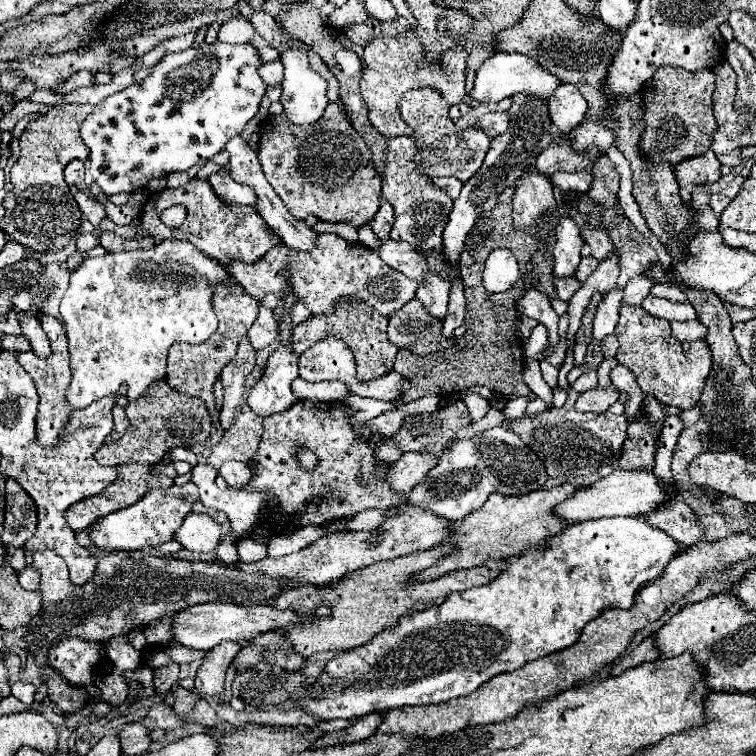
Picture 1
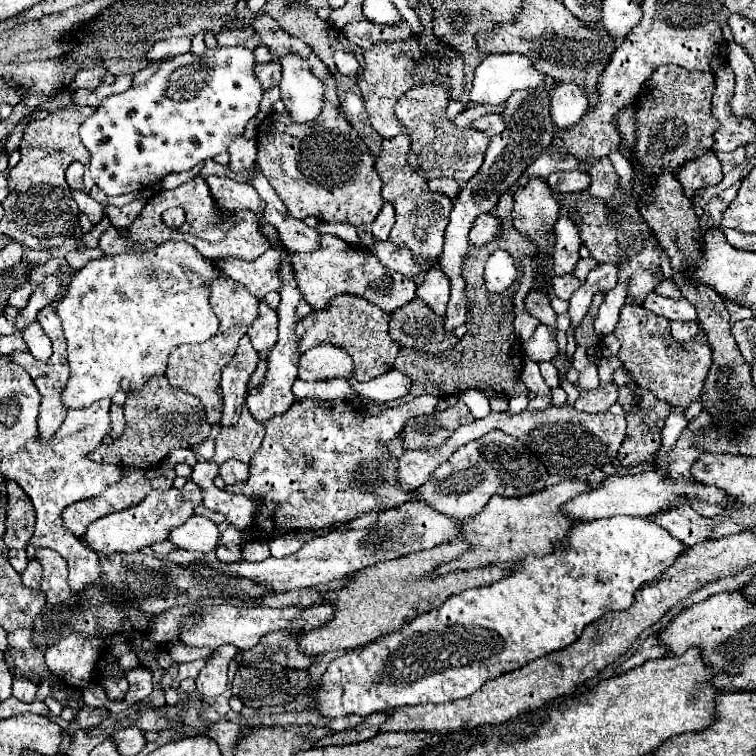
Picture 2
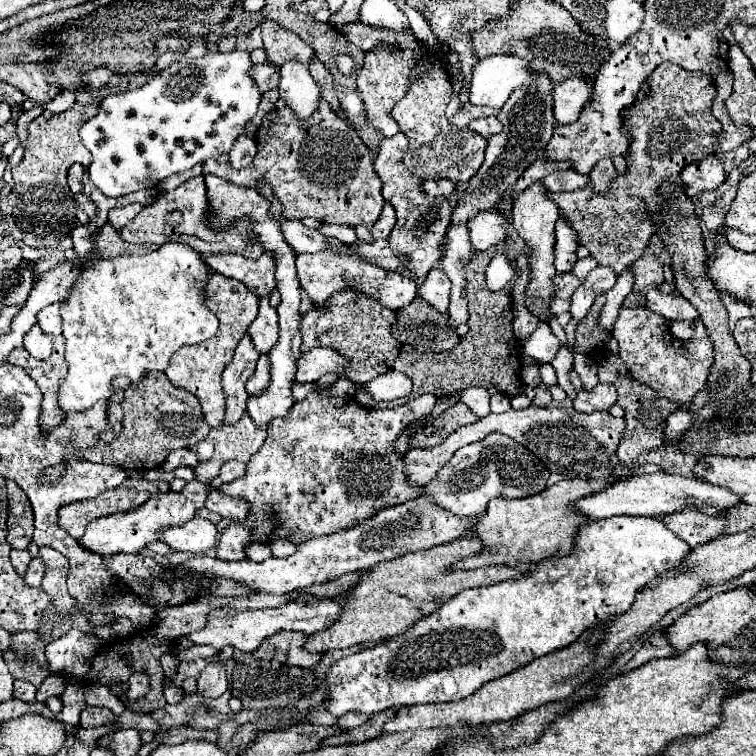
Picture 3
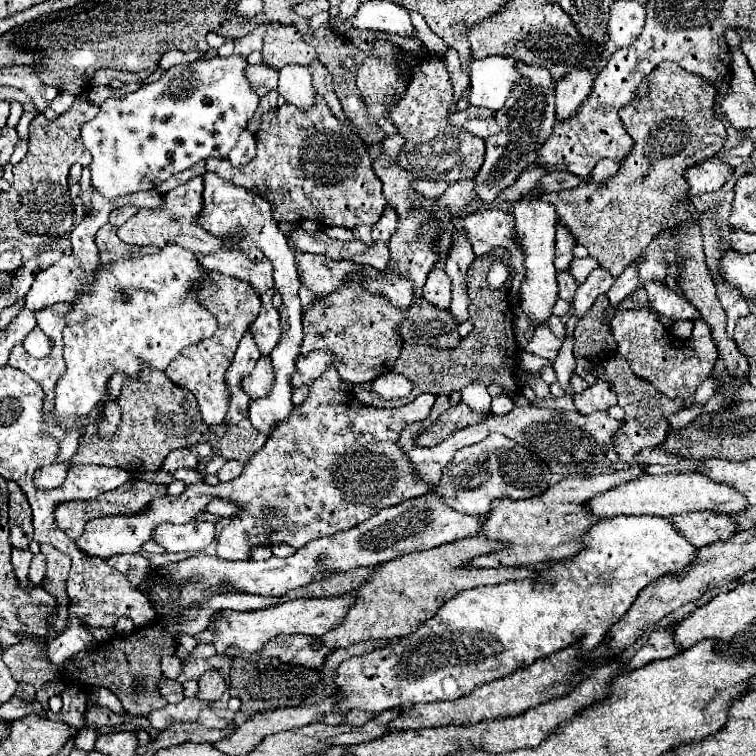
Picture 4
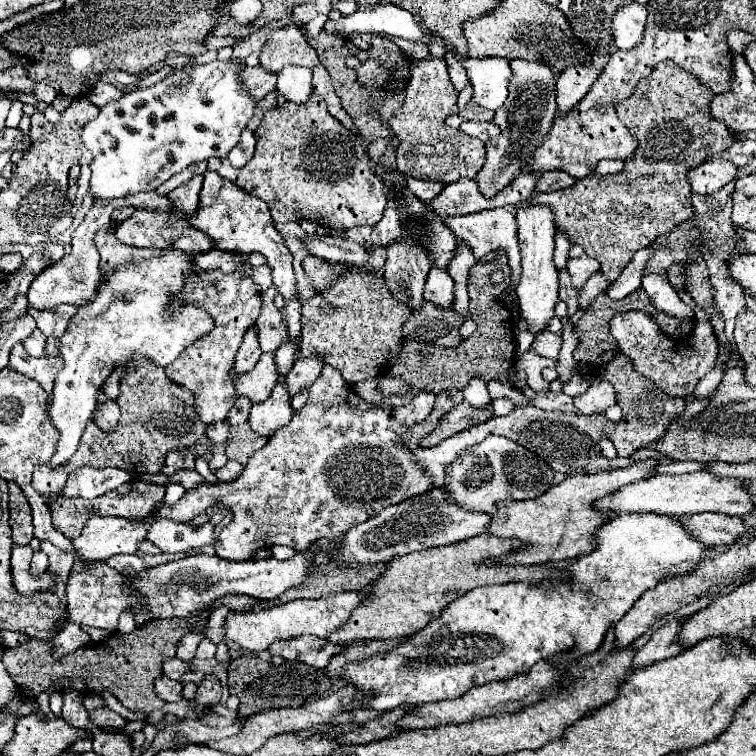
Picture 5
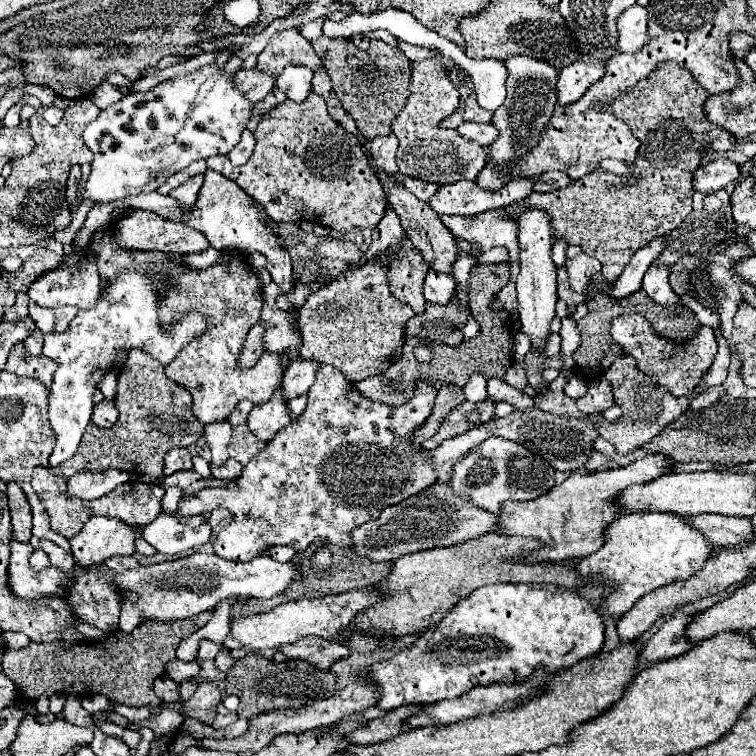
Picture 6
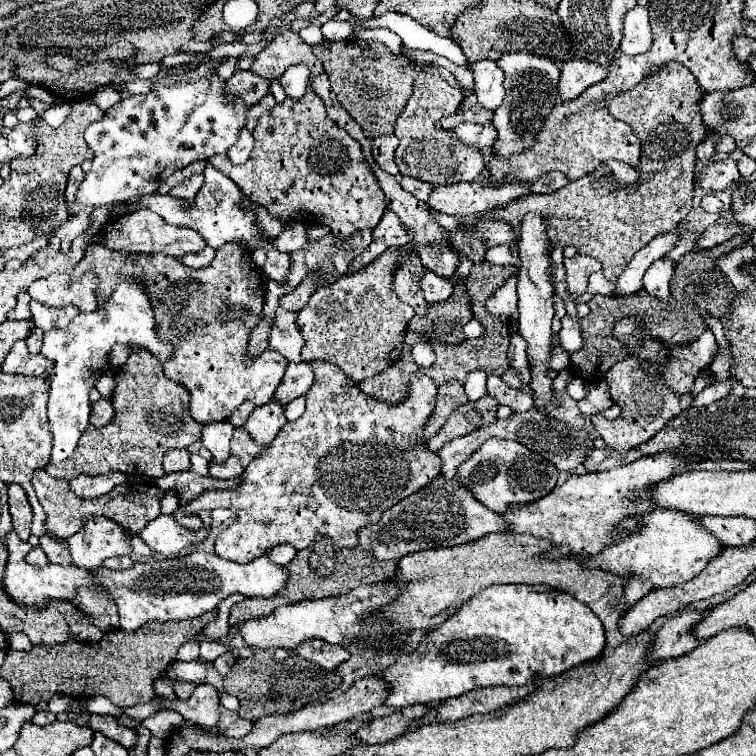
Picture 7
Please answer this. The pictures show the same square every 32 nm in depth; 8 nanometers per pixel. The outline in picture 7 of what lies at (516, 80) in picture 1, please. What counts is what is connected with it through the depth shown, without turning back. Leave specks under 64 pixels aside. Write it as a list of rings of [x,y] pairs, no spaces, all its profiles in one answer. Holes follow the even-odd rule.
[[[492,60],[468,64],[474,74],[474,94],[488,110],[496,110],[504,100],[504,70]]]

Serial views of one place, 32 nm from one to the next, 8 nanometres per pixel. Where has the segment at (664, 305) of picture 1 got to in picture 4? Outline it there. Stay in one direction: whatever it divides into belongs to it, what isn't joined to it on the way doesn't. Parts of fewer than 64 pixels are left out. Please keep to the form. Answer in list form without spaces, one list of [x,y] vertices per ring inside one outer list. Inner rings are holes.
[[[648,282],[644,290],[648,292],[650,308],[660,316],[666,316],[672,320],[696,320],[700,316],[698,310],[686,298],[666,288],[666,284],[662,282]]]

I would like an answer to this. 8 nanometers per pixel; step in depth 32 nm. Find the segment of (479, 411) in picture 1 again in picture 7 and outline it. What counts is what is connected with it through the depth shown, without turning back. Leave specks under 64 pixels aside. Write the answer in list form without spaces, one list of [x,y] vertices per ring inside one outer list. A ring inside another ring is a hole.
[[[480,370],[470,372],[464,384],[464,390],[466,390],[468,400],[480,400],[482,396],[486,396],[486,374]]]

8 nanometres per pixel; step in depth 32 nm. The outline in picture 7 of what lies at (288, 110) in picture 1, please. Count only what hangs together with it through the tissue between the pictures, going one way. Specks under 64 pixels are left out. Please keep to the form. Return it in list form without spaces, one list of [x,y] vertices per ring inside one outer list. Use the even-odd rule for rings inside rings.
[[[305,63],[292,65],[286,68],[286,72],[278,78],[278,82],[284,88],[286,96],[290,96],[292,100],[302,100],[310,82],[310,70]]]

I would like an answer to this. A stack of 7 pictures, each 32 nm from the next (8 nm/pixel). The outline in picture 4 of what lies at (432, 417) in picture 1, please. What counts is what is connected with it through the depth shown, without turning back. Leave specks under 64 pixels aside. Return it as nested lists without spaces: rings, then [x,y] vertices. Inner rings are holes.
[[[464,402],[448,408],[430,428],[426,428],[418,438],[416,438],[416,446],[436,446],[440,444],[444,438],[448,438],[452,432],[476,424],[484,420],[484,416],[472,412]]]

